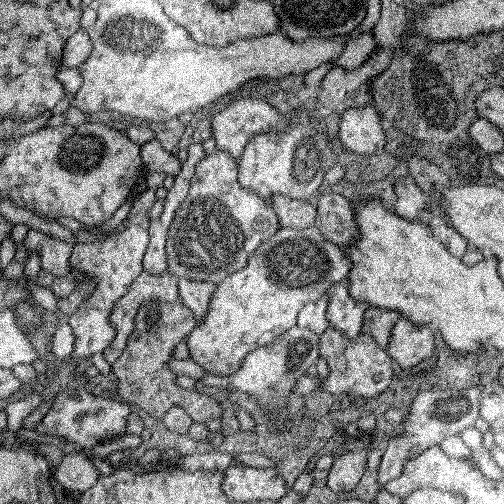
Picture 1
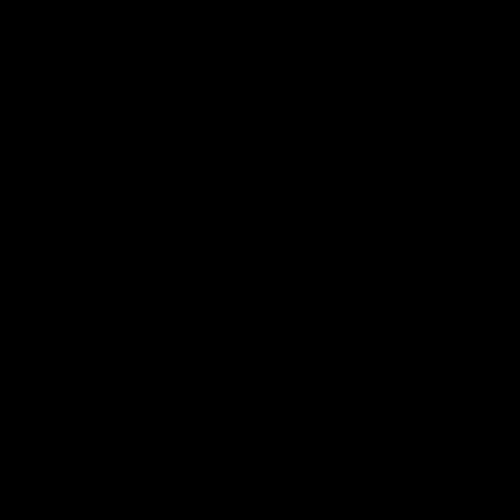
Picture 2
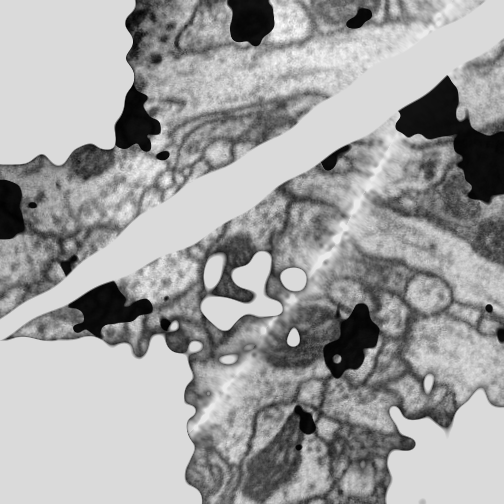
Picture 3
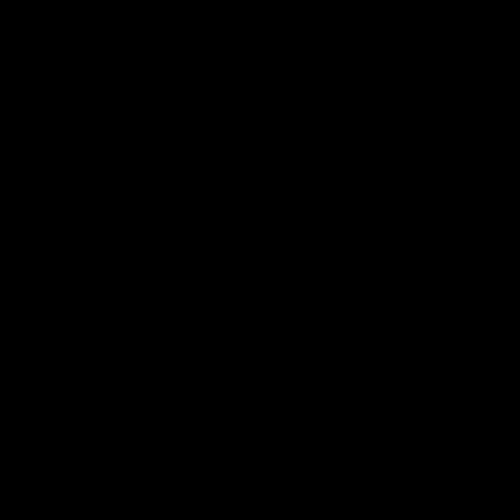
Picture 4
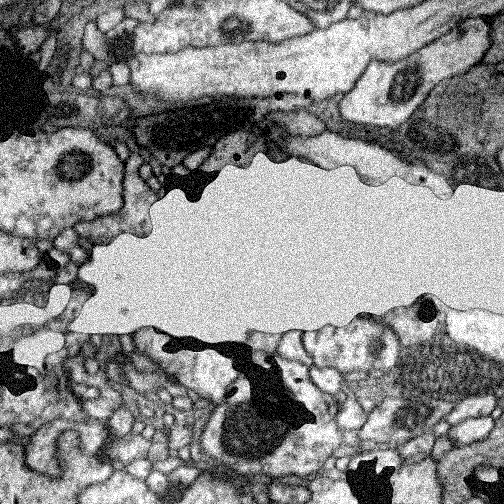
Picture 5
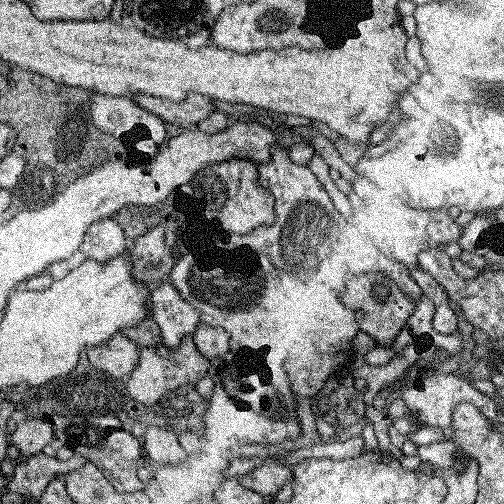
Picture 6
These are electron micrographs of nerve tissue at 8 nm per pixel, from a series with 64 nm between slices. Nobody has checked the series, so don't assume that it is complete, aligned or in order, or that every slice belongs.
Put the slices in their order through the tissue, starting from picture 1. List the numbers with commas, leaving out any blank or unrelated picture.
1, 6, 3, 5

